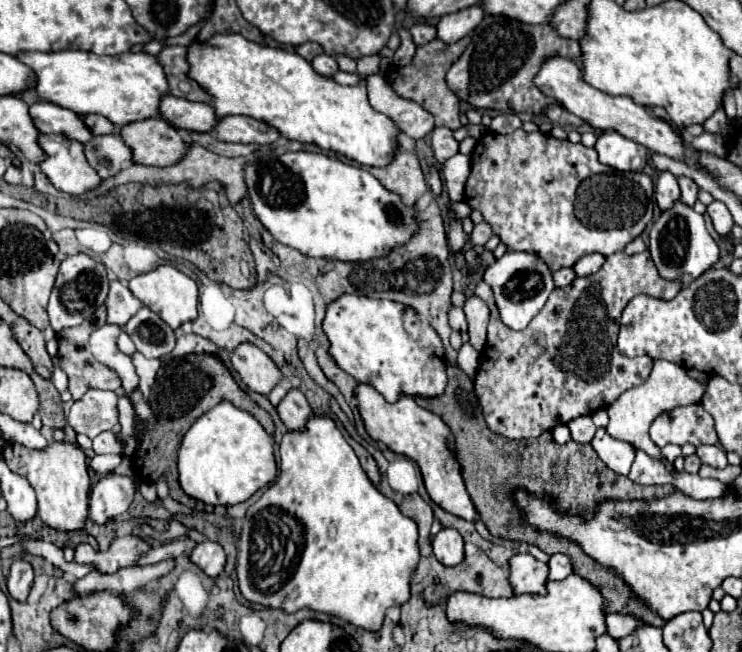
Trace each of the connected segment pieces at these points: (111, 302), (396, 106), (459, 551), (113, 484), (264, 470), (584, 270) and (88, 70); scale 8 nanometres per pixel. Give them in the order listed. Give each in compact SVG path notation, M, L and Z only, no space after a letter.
M119 280L111 282L105 304L107 304L107 324L117 324L117 326L125 326L129 318L133 318L139 312L139 308L143 308L141 300L135 298L131 290Z
M381 74L367 76L365 86L367 86L369 104L377 112L389 116L403 134L419 140L433 130L435 124L431 120L431 114L419 108L419 104L397 96L397 92L389 86L389 82Z
M441 528L431 540L433 554L443 566L457 566L463 562L463 538L455 528Z
M101 476L91 492L89 518L95 524L107 524L123 514L133 502L137 482L137 476Z
M217 404L205 412L187 432L179 448L179 482L187 496L205 504L233 506L249 500L259 488L277 476L273 438L263 426L233 404Z
M587 254L587 256L579 258L579 260L573 264L573 270L575 270L577 276L591 276L591 274L595 274L595 272L601 268L603 260L605 260L605 258L603 258L601 254Z
M81 50L59 52L19 52L19 62L29 66L37 78L35 92L39 98L53 102L77 114L101 114L117 128L123 124L157 116L159 100L167 96L167 80L155 56L145 52L97 56Z

